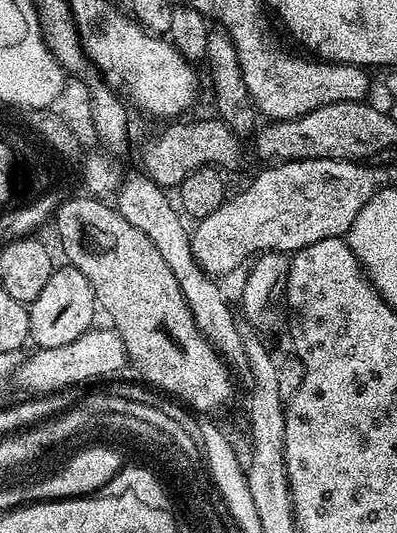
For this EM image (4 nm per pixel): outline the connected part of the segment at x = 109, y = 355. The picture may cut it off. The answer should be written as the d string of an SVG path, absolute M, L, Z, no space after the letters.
M106 327L88 329L74 342L66 346L50 347L33 351L32 356L26 356L22 364L31 367L32 382L28 392L31 395L51 395L54 392L72 388L78 382L106 376L127 365L125 344L117 335L115 329Z

